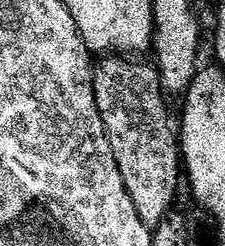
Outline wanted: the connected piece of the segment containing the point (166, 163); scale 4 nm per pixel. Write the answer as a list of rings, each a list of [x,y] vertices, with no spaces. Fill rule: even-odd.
[[[109,56],[104,60],[98,61],[96,63],[95,69],[93,71],[93,87],[95,88],[95,100],[97,101],[97,107],[99,110],[105,110],[105,117],[102,118],[103,124],[105,125],[105,131],[109,137],[109,143],[111,144],[111,152],[115,156],[115,164],[119,168],[119,172],[125,170],[125,175],[123,176],[123,184],[129,182],[126,186],[127,192],[133,190],[130,194],[131,200],[137,198],[135,204],[135,212],[139,212],[139,220],[143,220],[143,224],[150,228],[156,228],[158,224],[161,223],[162,219],[165,217],[164,214],[168,213],[173,206],[173,201],[179,197],[179,190],[173,186],[173,182],[178,185],[182,185],[183,182],[183,155],[179,149],[179,138],[173,130],[169,127],[169,110],[165,107],[165,94],[161,91],[161,81],[163,81],[162,75],[158,73],[156,69],[152,66],[140,66],[137,62],[129,62],[133,60],[126,60],[121,56]]]

